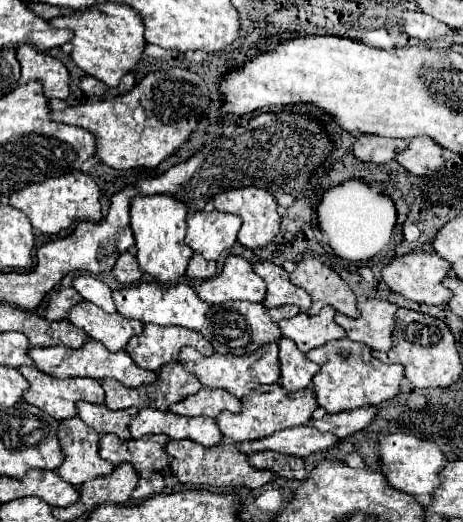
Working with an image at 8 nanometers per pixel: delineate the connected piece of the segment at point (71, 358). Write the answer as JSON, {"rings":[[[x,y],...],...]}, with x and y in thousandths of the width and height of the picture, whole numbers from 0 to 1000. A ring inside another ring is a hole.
{"rings":[[[201,649],[184,657],[175,669],[145,669],[145,665],[67,665],[67,688],[76,692],[80,707],[127,726],[149,726],[149,722],[205,722],[205,726],[231,726],[244,722],[261,730],[274,741],[305,741],[339,730],[339,715],[305,707],[279,680],[274,672],[240,676],[222,657],[205,657]]]}

